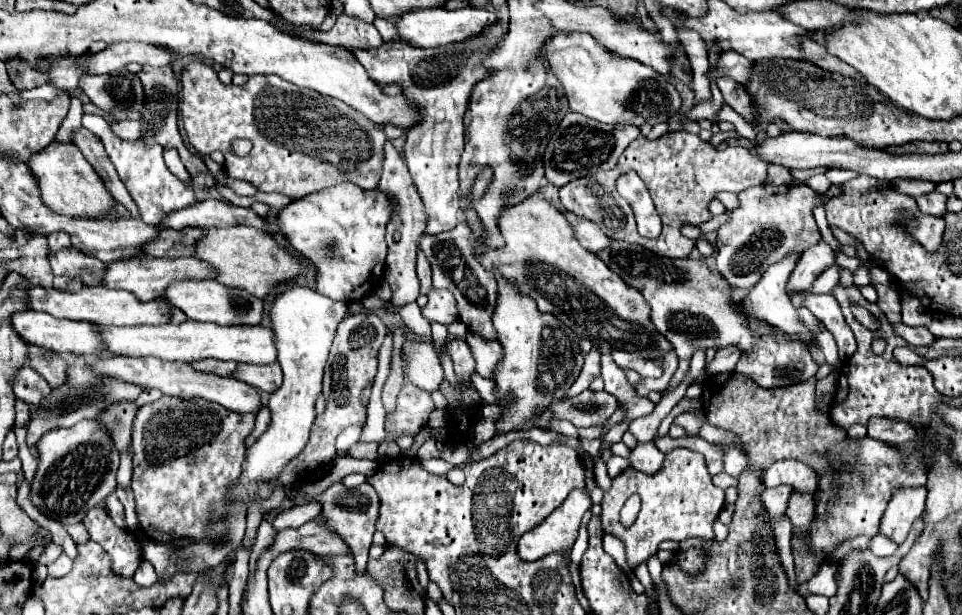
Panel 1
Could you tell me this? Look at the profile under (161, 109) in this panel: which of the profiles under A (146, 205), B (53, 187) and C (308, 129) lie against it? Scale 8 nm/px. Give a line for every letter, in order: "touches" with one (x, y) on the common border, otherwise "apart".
A: touches (153, 144)
B: apart
C: touches (179, 95)

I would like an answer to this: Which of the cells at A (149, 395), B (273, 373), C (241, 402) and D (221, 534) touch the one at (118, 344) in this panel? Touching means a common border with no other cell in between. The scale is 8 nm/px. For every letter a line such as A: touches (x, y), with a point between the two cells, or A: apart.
A: apart
B: touches (256, 364)
C: touches (152, 356)
D: touches (275, 343)

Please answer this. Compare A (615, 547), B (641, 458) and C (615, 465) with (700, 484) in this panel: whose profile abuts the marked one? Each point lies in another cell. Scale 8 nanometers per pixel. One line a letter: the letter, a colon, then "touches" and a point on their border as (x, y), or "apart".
A: touches (624, 547)
B: touches (647, 472)
C: touches (620, 473)

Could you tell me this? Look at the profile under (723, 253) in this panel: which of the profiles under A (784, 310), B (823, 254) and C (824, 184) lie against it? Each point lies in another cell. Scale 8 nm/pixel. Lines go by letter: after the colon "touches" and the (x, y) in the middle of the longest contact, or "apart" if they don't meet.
A: touches (770, 267)
B: touches (810, 247)
C: touches (816, 192)

